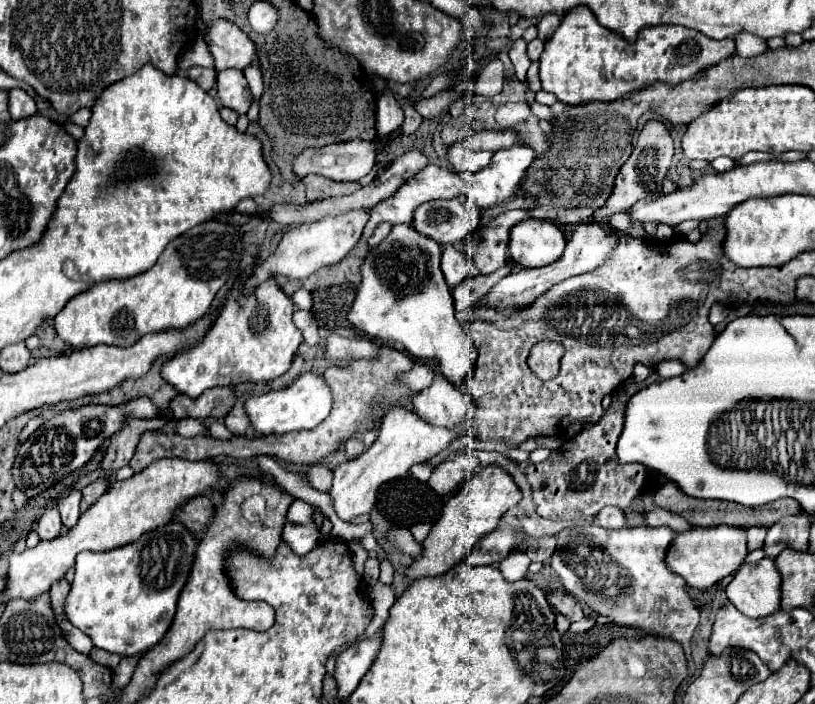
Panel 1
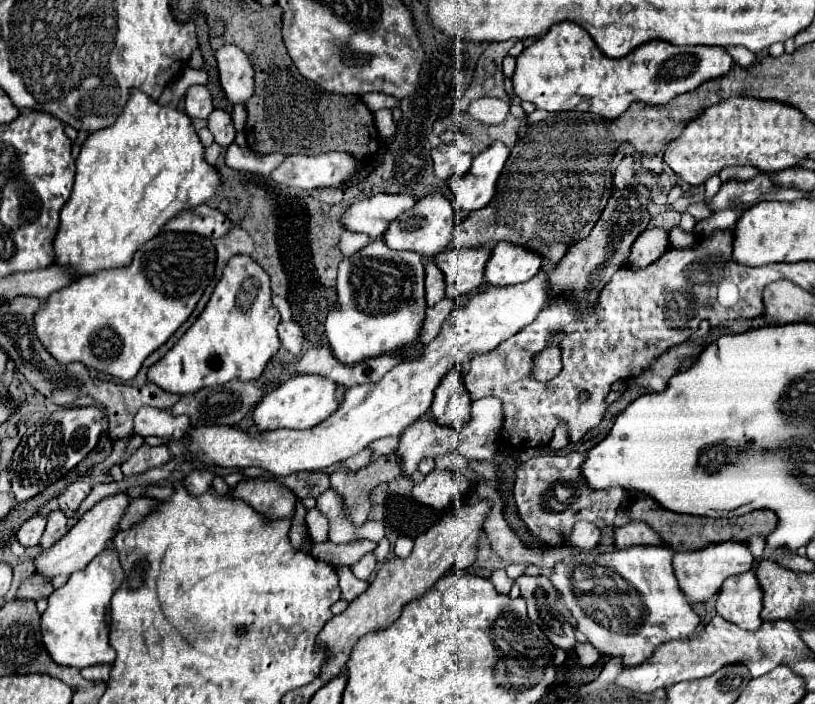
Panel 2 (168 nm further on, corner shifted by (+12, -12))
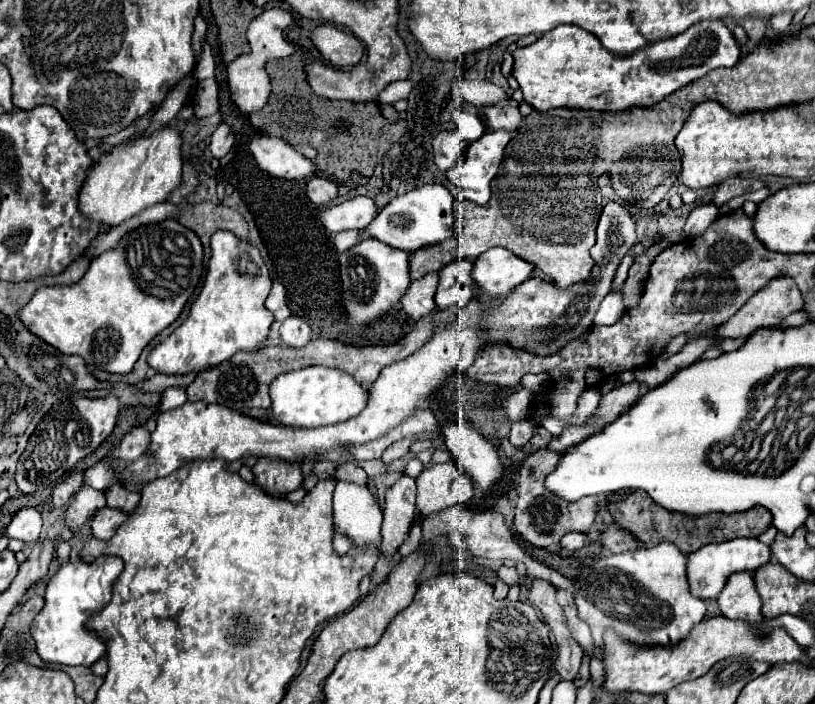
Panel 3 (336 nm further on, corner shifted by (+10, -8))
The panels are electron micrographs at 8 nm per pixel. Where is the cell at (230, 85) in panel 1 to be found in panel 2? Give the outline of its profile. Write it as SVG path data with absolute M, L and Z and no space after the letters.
M214 109L208 117L208 129L214 133L216 143L220 143L222 147L228 147L230 143L234 143L236 131L232 125L230 115L224 109Z

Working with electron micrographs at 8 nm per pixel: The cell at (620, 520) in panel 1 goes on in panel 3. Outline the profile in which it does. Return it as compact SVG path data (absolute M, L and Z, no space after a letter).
M566 533L566 537L560 541L560 547L568 549L568 551L576 551L588 543L590 543L590 537L584 533Z

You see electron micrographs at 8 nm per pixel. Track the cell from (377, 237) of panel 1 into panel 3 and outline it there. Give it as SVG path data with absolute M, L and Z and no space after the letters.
M342 231L342 233L336 233L334 237L334 245L338 251L346 251L356 243L358 243L358 231Z

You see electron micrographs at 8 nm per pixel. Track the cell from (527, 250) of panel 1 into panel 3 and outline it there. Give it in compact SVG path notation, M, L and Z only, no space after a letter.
M492 247L476 257L472 265L472 279L486 297L506 297L514 287L532 275L532 265L516 257L504 247Z

